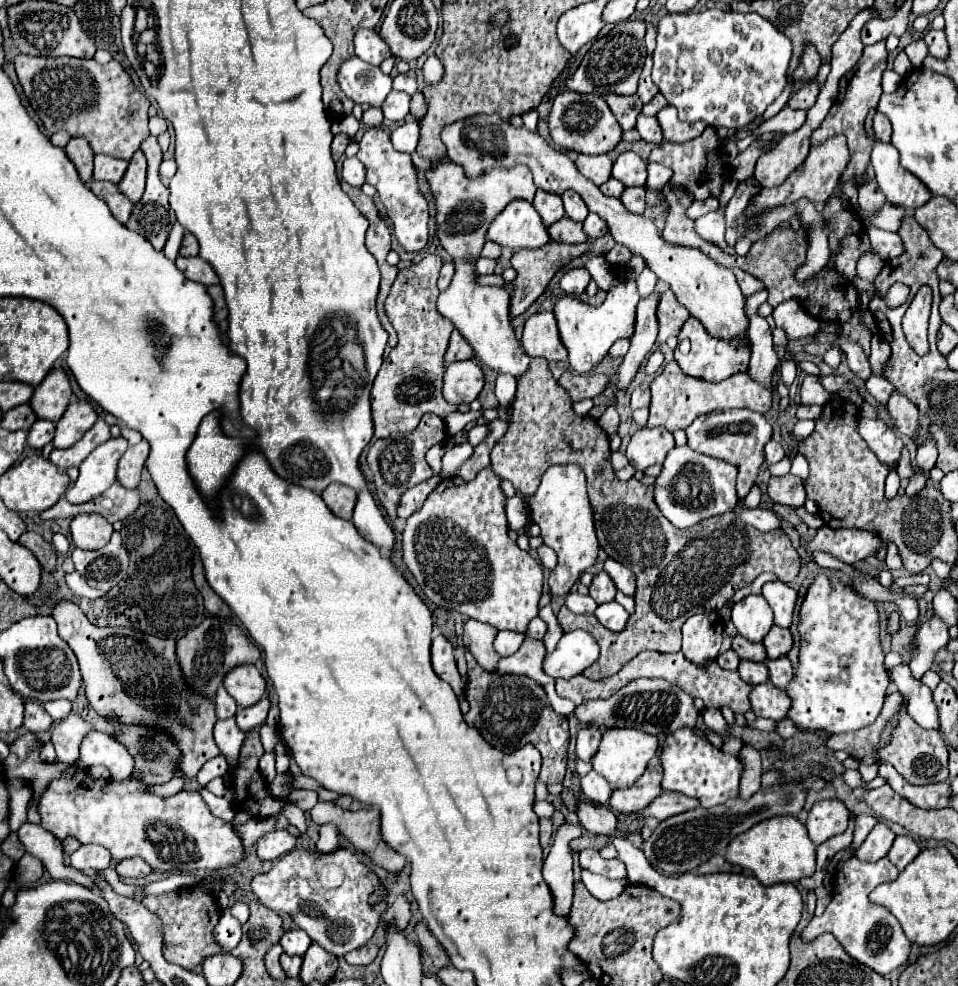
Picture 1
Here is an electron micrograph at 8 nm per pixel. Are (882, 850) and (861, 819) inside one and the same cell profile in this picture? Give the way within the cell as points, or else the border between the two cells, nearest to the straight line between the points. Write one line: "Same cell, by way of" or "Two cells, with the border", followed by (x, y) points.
Two cells, with the border (856, 849), (864, 842), (880, 820)

